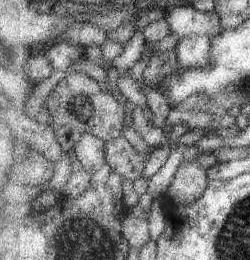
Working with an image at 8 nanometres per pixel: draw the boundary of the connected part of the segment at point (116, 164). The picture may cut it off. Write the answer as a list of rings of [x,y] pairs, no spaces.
[[[124,137],[106,142],[105,159],[113,167],[116,173],[123,178],[138,178],[142,175],[142,170],[146,167],[148,155],[142,155],[140,151],[130,145]]]

